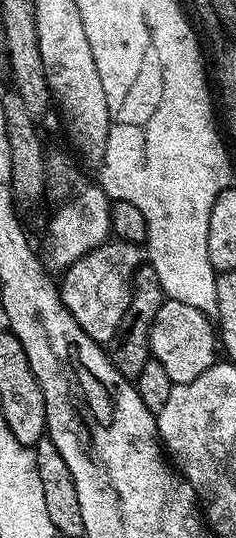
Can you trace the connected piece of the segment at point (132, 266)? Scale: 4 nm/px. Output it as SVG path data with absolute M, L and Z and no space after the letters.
M111 239L72 263L69 269L61 274L60 288L64 303L76 323L84 327L92 340L108 343L116 335L120 319L124 319L124 311L128 311L134 273L143 263L144 253L139 246Z

